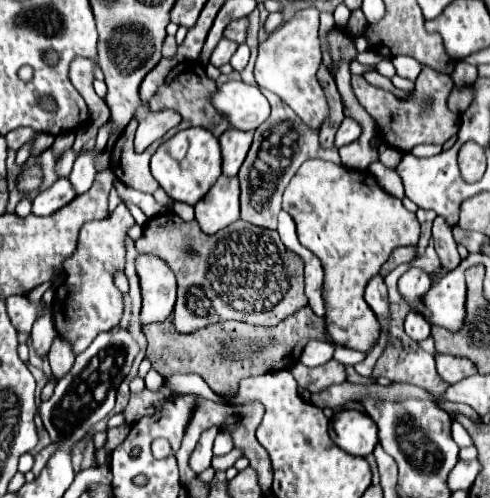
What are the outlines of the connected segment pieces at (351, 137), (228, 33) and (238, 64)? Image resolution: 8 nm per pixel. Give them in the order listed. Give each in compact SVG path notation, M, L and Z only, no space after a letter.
M346 117L346 119L342 121L342 125L340 125L338 133L336 133L336 147L344 147L344 145L348 145L348 143L356 141L356 139L360 137L360 133L362 133L360 123L356 123L354 119Z
M236 19L230 21L230 25L224 29L224 37L236 43L244 43L246 41L246 27L248 27L248 19Z
M238 45L238 51L230 59L230 63L232 63L232 67L236 71L242 71L246 67L246 63L248 63L248 57L250 57L250 47L248 45Z

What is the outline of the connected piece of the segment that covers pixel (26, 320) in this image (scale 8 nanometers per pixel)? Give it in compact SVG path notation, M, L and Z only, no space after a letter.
M12 295L6 299L6 311L12 325L18 331L30 333L32 323L36 321L36 305L26 295Z

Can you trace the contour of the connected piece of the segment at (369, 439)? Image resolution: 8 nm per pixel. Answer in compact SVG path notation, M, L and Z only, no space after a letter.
M342 409L330 421L332 441L350 455L366 457L378 443L378 427L358 409Z

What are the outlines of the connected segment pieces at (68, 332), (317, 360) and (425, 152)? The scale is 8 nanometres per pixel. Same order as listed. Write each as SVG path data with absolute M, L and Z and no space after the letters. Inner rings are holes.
M124 203L102 221L90 221L80 229L78 249L64 261L66 281L56 289L54 297L54 325L58 335L66 337L74 353L82 353L98 333L118 325L122 315L122 293L114 285L114 273L124 269L124 237L126 229L134 225L134 217ZM64 303L64 321L62 321Z
M310 341L304 347L304 353L300 357L300 363L304 363L306 367L318 367L324 365L332 359L334 355L334 345L328 341Z
M418 145L410 153L416 157L432 157L432 155L438 155L440 151L442 151L440 145Z

